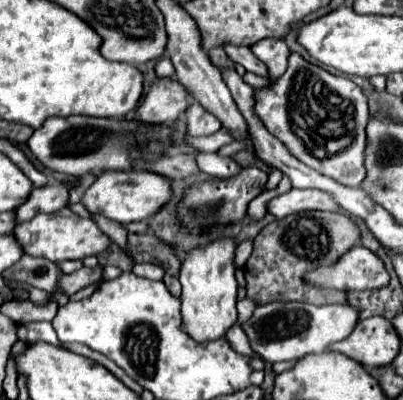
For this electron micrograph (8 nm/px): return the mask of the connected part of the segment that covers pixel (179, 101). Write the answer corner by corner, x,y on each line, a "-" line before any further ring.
161,79
151,85
143,105
137,109
137,119
143,125
163,125
175,121
187,107
189,95
185,93
185,87
181,87
177,81

